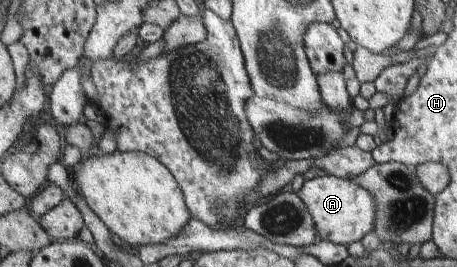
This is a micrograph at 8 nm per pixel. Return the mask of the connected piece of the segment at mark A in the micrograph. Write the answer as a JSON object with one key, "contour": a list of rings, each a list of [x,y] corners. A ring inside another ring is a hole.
{"contour":[[[326,173],[324,176],[305,181],[297,195],[299,195],[308,212],[312,215],[314,227],[317,231],[317,241],[327,240],[348,246],[351,243],[355,243],[355,241],[361,242],[368,233],[374,231],[376,224],[376,203],[374,197],[370,191],[357,185],[349,178],[340,178],[335,174]]]}

